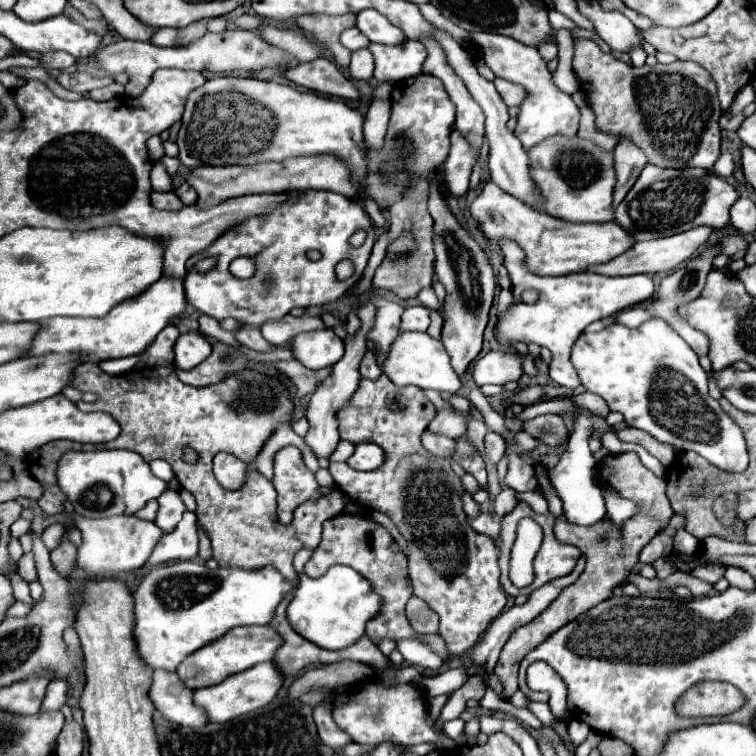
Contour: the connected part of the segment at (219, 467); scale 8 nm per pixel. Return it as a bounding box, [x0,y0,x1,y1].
[213,452,245,490]

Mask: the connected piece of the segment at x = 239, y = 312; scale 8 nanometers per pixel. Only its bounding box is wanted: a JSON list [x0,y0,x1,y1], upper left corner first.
[183,190,375,326]

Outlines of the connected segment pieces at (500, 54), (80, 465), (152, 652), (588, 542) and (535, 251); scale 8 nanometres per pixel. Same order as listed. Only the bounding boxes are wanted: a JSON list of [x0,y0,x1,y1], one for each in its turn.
[[473,32,579,150],[57,450,167,518],[133,562,291,672],[495,452,673,700],[471,180,635,276]]

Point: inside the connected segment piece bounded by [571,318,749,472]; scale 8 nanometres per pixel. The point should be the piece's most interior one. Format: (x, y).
(649, 374)

